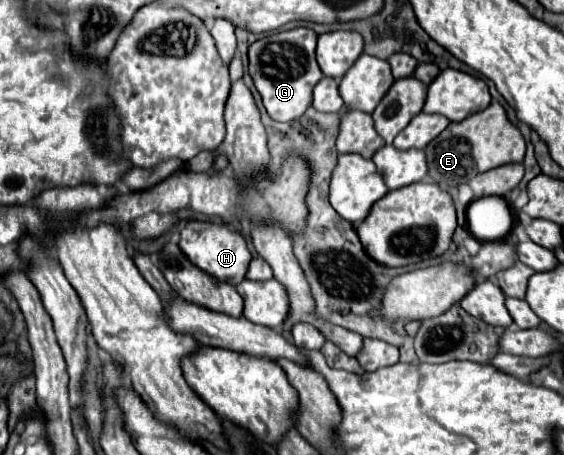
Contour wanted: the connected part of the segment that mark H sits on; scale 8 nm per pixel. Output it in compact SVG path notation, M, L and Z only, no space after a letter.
M188 221L180 231L178 247L182 249L182 253L186 253L192 265L212 275L214 279L226 281L228 285L234 285L234 287L244 279L248 263L252 259L246 247L246 241L240 233L232 233L226 225L212 225L208 221Z

